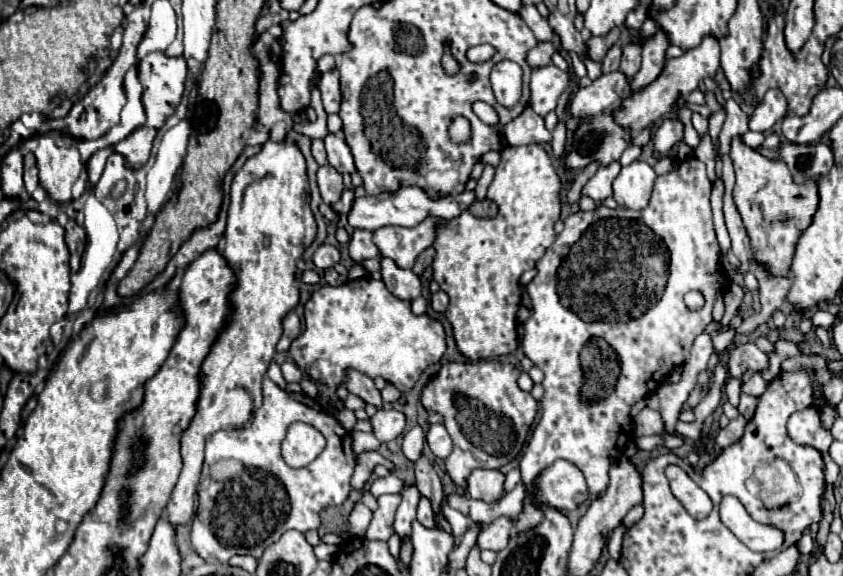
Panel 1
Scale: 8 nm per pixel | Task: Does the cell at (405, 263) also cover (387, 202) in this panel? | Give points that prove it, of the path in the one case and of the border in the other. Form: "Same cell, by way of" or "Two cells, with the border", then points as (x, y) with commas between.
Two cells, with the border (373, 232), (387, 226), (415, 227), (429, 216), (449, 220)

